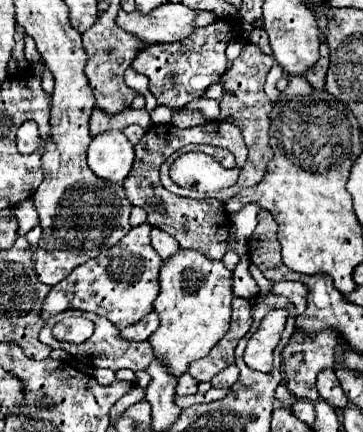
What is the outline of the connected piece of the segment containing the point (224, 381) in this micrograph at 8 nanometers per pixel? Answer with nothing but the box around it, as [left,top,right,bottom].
[212,364,238,388]

